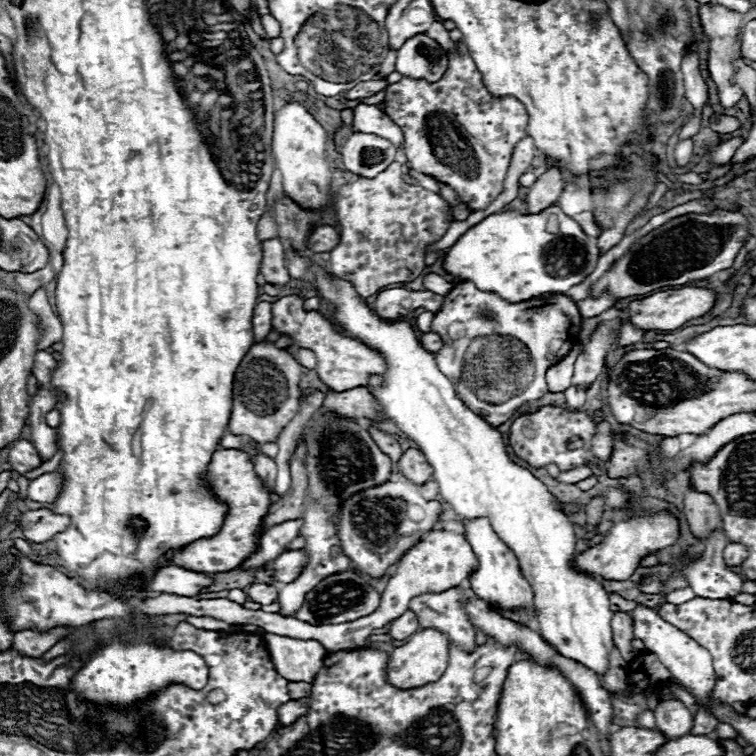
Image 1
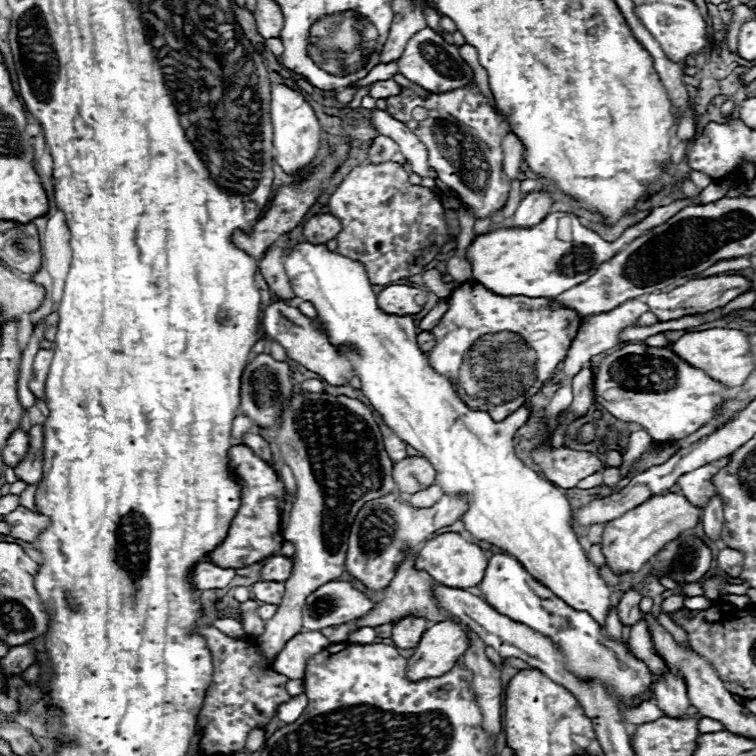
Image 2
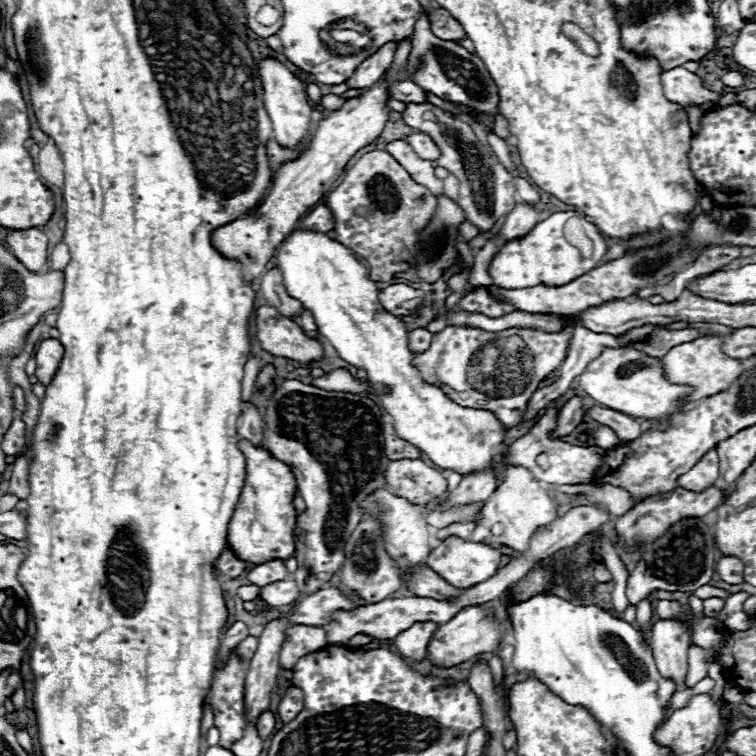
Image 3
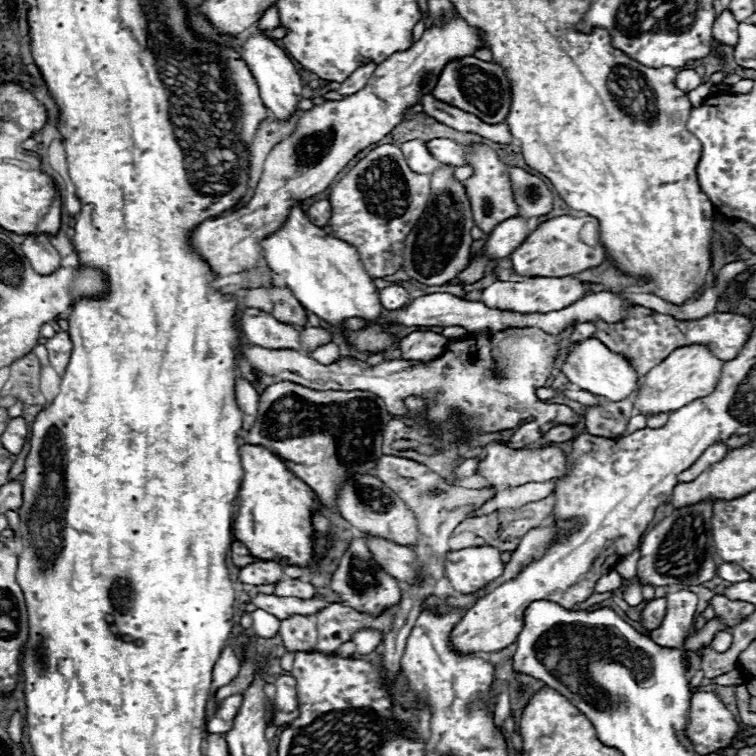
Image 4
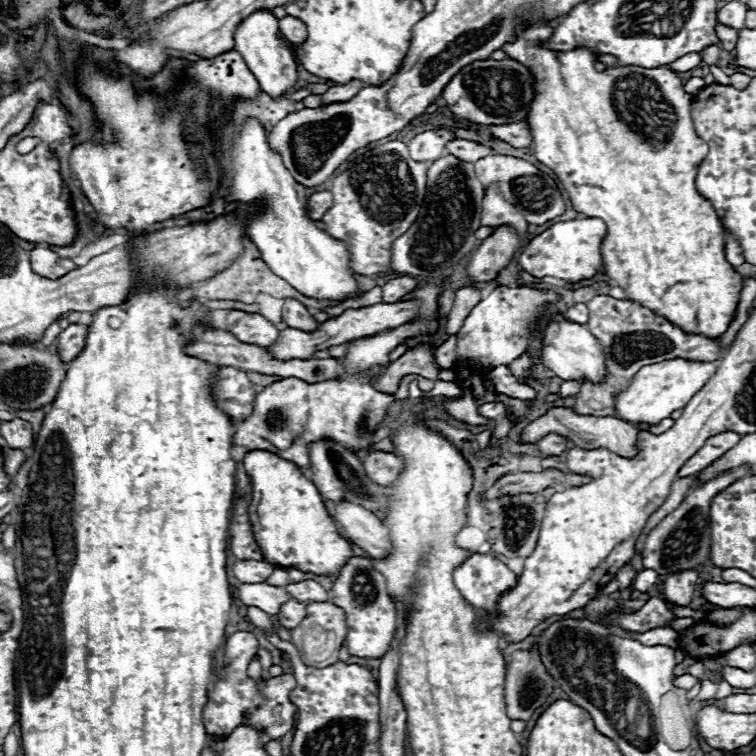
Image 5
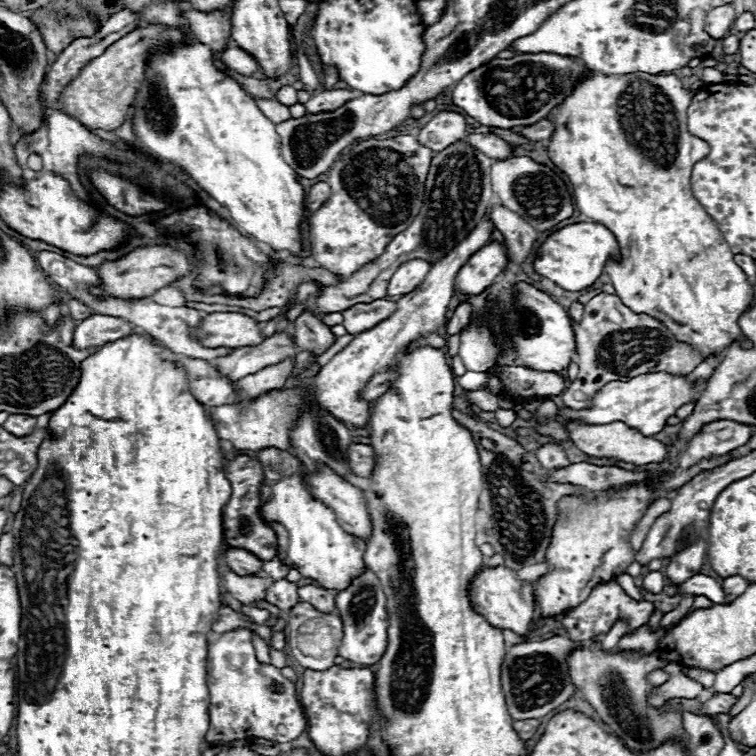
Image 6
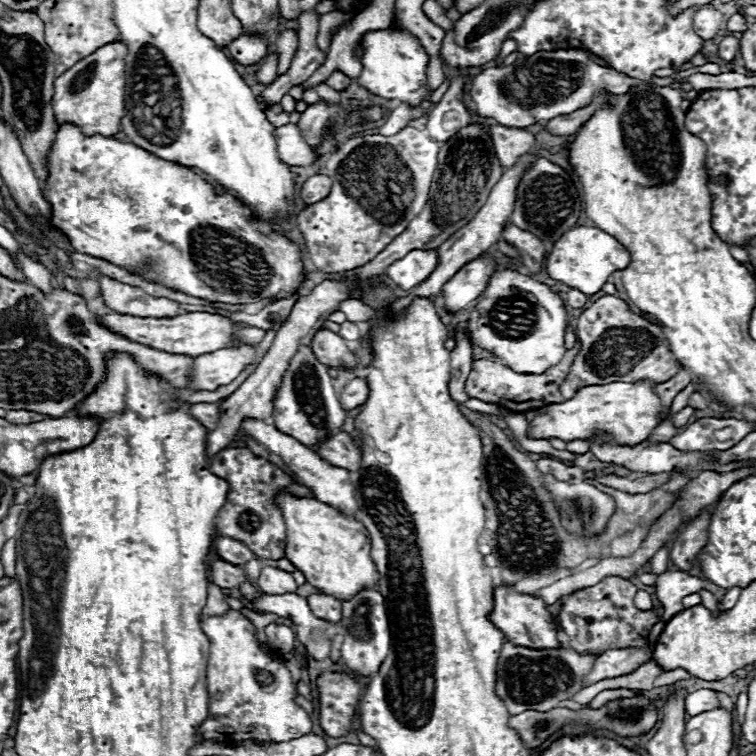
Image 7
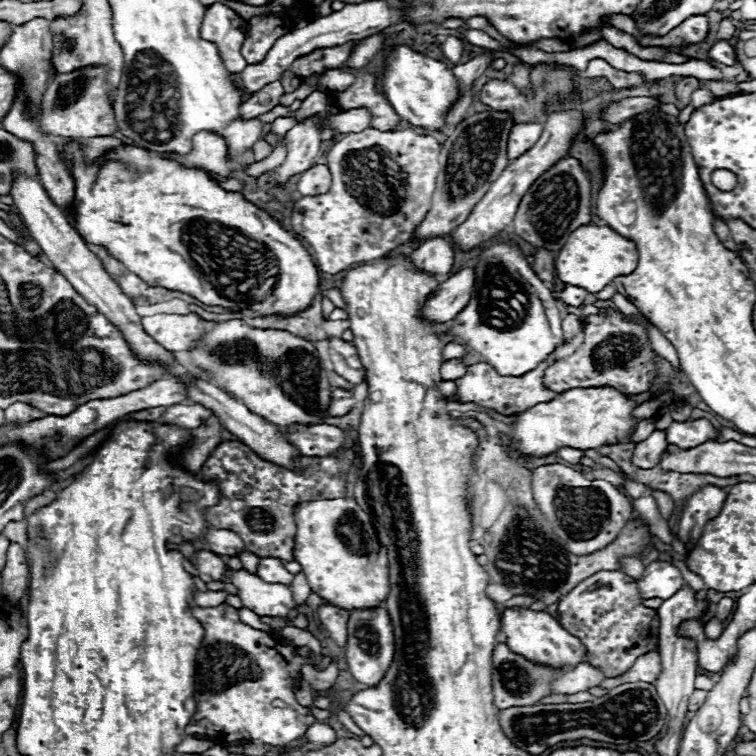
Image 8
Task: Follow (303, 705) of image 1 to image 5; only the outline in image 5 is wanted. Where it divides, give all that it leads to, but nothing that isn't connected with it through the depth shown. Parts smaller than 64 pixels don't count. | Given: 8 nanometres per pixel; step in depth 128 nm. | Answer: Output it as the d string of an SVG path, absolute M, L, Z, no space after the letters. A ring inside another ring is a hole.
M234 632L224 642L224 668L220 670L214 690L208 696L204 708L204 726L208 734L228 736L244 720L256 730L266 730L270 738L280 738L294 728L296 706L290 702L290 692L296 688L296 678L292 674L272 678L268 682L254 682L248 678L246 668L258 652L258 640L252 632Z

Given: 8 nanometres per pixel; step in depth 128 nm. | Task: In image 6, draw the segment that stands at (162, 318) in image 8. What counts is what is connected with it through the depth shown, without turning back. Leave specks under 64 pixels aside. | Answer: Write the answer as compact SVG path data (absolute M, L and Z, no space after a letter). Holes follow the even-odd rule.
M238 312L208 314L206 318L202 318L202 326L196 328L196 336L204 346L210 348L256 346L266 338L262 336L262 330L256 320ZM94 314L86 320L82 320L74 328L74 338L72 346L76 350L86 350L86 348L96 348L106 342L114 342L126 334L132 332L132 326L116 316L102 316Z

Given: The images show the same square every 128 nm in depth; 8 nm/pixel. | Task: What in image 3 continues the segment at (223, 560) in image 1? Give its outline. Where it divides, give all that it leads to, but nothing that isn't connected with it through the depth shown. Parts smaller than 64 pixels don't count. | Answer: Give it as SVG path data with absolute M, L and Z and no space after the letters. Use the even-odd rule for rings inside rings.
M240 440L238 450L246 460L246 484L240 494L238 506L230 520L230 550L244 562L258 564L268 560L286 560L294 556L294 522L296 512L292 496L296 492L296 482L290 466L278 462L268 450L254 448L250 442Z

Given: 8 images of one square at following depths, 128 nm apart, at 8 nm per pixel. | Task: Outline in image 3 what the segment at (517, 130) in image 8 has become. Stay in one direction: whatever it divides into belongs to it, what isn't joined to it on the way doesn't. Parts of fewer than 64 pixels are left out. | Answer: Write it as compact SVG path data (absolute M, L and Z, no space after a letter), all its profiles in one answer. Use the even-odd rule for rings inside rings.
M412 132L412 134L408 134L408 136L404 136L404 140L414 148L414 152L422 158L422 160L436 160L438 158L438 154L440 154L440 150L438 150L438 146L432 142L432 138L430 136L426 136L426 134L420 134L420 132Z

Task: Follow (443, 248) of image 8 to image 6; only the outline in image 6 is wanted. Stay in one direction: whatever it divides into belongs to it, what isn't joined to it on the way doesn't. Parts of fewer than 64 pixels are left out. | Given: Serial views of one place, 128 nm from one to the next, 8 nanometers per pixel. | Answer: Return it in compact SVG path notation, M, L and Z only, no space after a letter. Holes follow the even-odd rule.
M412 260L412 262L402 264L392 274L386 294L388 296L404 296L404 294L408 294L410 290L414 290L416 286L420 286L424 282L428 270L430 270L430 264L422 262L422 260Z

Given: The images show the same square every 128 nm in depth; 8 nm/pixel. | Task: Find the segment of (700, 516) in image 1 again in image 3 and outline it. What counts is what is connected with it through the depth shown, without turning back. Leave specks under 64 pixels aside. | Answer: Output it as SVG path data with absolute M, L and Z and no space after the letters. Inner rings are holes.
M710 450L700 458L698 464L694 464L686 474L678 478L678 486L692 492L704 492L716 482L716 478L718 478L718 454L716 450Z

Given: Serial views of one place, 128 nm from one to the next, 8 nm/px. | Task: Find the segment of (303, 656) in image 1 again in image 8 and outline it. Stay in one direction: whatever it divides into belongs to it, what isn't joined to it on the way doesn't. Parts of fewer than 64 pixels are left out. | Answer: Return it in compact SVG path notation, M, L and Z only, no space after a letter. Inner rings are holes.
M262 558L256 574L264 582L278 582L278 584L284 584L284 586L290 586L292 580L294 580L294 574L290 574L284 568L282 560L278 560L278 558Z

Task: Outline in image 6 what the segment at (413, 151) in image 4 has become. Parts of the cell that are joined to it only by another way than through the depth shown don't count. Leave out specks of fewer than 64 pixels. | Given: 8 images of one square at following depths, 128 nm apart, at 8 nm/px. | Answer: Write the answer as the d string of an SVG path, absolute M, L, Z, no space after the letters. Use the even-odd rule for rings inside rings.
M456 112L436 114L418 134L418 144L440 152L446 146L462 140L466 136L466 120Z

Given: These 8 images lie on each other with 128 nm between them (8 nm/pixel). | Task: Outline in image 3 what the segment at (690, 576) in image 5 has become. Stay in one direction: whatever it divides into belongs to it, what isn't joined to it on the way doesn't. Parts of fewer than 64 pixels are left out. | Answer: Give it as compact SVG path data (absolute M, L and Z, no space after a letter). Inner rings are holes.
M658 620L650 630L650 648L656 660L656 668L660 676L670 678L676 688L682 688L686 682L688 644L688 630L676 620Z

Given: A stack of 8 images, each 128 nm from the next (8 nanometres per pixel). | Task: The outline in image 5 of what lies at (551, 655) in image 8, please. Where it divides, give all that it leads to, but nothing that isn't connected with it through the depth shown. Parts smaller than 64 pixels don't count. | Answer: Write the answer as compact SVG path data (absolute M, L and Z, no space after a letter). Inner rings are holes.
M472 552L454 568L454 584L476 610L490 610L496 598L516 584L516 574L494 554Z

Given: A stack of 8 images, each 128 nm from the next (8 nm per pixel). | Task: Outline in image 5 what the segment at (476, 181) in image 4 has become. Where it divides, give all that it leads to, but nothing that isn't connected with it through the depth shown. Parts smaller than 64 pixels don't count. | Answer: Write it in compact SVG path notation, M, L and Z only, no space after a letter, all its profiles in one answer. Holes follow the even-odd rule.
M490 184L484 188L484 200L482 200L482 226L514 226L518 230L518 234L526 232L526 220L524 216L504 198L498 194L496 184Z

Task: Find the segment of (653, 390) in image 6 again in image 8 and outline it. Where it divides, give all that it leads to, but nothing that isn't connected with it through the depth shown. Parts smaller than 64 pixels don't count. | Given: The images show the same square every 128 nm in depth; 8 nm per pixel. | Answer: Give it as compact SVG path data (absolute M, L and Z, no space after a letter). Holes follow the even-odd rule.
M612 386L568 390L564 394L558 394L550 402L542 402L526 412L516 414L518 422L512 428L510 442L516 450L534 456L552 454L560 446L588 450L588 448L612 446L612 444L630 444L630 442L638 444L654 432L654 420L642 420L632 416L634 406L636 400L618 392Z

